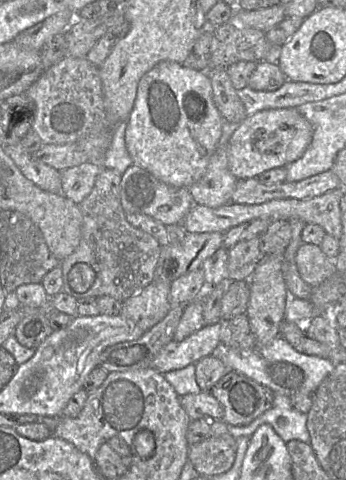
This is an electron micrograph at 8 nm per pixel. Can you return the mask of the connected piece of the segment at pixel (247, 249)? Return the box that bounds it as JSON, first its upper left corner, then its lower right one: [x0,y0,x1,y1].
[228,236,261,280]

